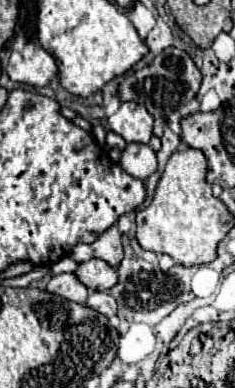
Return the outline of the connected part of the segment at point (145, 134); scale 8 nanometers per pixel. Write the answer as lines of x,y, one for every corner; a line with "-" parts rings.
133,100
123,102
119,106
119,110
107,118
107,124
115,134
123,136
129,144
131,142
147,144
149,138
153,136
153,132
151,132
153,116
147,112
145,106
133,102

